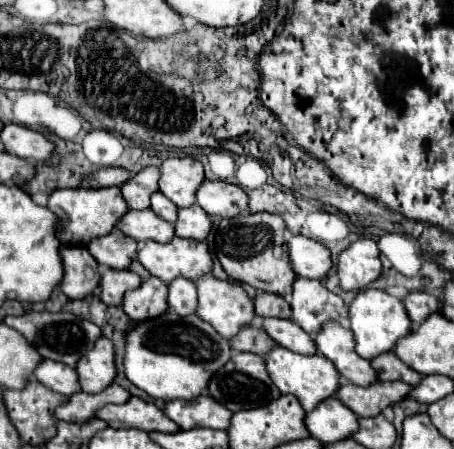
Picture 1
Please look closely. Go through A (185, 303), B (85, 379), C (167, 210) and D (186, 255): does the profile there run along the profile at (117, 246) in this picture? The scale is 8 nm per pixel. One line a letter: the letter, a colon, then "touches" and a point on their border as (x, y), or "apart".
A: apart
B: apart
C: apart
D: touches (135, 249)

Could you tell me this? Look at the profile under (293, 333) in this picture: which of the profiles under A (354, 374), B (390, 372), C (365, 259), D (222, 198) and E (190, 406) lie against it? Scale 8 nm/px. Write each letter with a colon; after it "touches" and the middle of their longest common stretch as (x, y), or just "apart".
A: touches (313, 345)
B: apart
C: apart
D: apart
E: apart

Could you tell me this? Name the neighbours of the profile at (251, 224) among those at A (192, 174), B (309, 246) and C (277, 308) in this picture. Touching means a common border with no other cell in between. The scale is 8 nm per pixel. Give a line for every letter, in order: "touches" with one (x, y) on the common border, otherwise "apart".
A: apart
B: touches (288, 259)
C: touches (274, 293)

